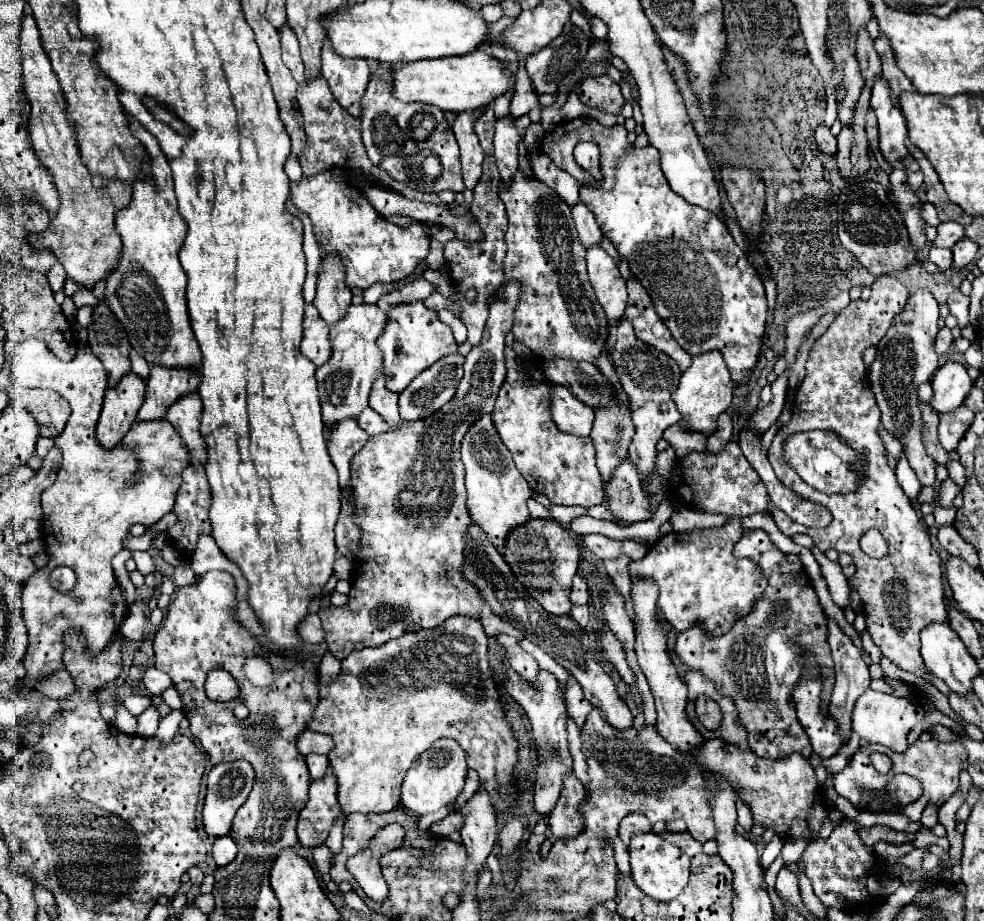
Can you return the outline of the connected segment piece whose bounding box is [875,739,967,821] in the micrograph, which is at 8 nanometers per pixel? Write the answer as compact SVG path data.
M917 739L909 749L907 753L899 755L899 753L893 753L889 749L875 749L879 753L885 753L891 761L893 761L893 767L889 771L889 775L897 775L897 773L905 773L905 775L911 775L911 777L917 777L923 785L923 797L911 805L907 805L905 809L901 809L901 813L905 813L911 821L919 821L921 819L921 813L925 811L927 805L933 805L933 807L941 807L957 789L959 789L959 773L963 769L967 769L967 749L959 743L959 741L951 741L951 743L943 743L943 741L937 741L937 739L929 739L929 741L921 741Z

